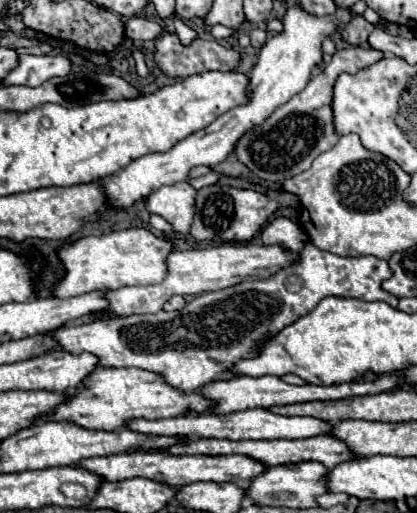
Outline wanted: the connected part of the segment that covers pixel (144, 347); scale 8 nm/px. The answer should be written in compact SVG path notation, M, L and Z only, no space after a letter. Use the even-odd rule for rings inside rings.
M307 244L303 252L299 252L297 260L289 266L281 268L267 280L249 280L241 282L231 288L223 288L217 292L205 292L195 296L183 310L165 312L159 310L157 314L141 314L141 316L127 316L127 318L107 318L95 320L81 326L59 326L47 332L63 352L79 356L83 352L95 354L99 358L99 366L105 368L143 368L149 372L159 374L169 386L181 392L193 392L201 388L207 380L219 380L233 376L229 368L247 356L255 356L259 344L273 332L279 332L283 326L295 322L299 316L305 316L319 300L327 296L349 296L359 300L381 300L389 306L397 306L397 298L381 288L381 282L389 280L393 270L389 268L387 260L379 260L375 256L359 256L359 258L343 258L325 250L319 250L315 244Z

